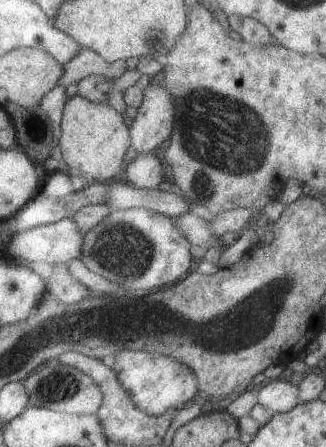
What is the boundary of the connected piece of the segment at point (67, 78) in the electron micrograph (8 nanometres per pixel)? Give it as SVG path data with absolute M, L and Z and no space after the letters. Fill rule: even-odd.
M83 47L80 55L65 64L65 69L66 73L60 83L60 86L64 87L73 84L79 85L84 79L92 75L104 75L113 81L129 72L127 60L112 63L101 53L89 47Z

